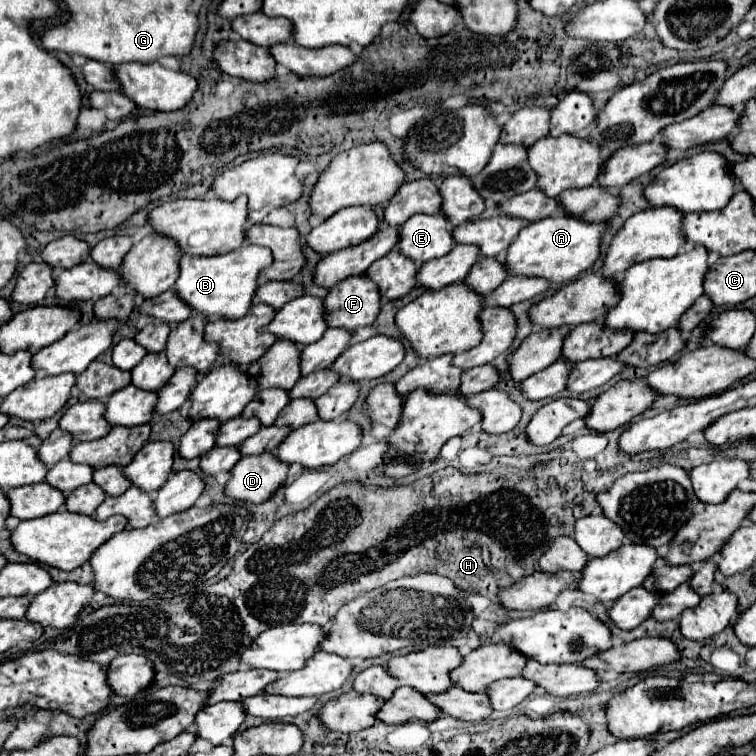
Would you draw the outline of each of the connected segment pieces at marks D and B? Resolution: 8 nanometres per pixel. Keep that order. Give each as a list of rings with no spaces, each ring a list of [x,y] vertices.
[[[261,454],[255,458],[241,458],[227,480],[223,494],[237,502],[261,504],[283,486],[287,478],[287,464],[279,462],[275,454]]]
[[[243,244],[243,250],[231,250],[231,254],[217,254],[217,256],[189,256],[183,254],[179,260],[179,278],[175,282],[175,292],[177,296],[191,306],[191,310],[207,316],[207,318],[227,318],[227,320],[237,320],[247,314],[251,308],[251,300],[257,288],[257,276],[263,268],[271,266],[271,250],[263,246],[253,246],[253,244]]]

